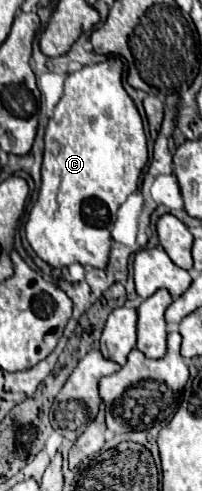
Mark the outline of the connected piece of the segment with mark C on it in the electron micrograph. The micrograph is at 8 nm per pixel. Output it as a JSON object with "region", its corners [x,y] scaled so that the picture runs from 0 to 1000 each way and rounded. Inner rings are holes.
{"region":[[[540,116],[510,128],[431,132],[371,149],[342,149],[322,161],[322,189],[272,218],[262,242],[243,242],[203,344],[213,377],[183,413],[144,434],[124,475],[163,511],[252,544],[401,536],[520,548],[559,495],[550,458],[579,426],[688,381],[688,360],[738,324],[728,283],[708,271],[698,234],[658,202],[609,181],[599,157],[609,124],[589,116]]]}

